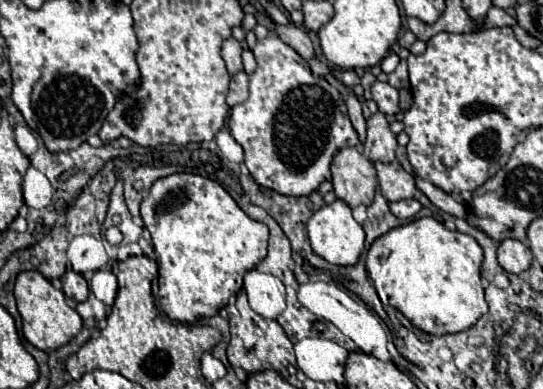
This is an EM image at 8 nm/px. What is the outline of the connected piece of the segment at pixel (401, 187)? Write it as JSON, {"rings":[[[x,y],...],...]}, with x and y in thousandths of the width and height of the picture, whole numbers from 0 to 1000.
{"rings":[[[692,416],[692,437],[696,437],[700,494],[715,519],[759,509],[762,494],[770,488],[762,452],[751,447],[733,416],[718,416],[718,422]]]}

